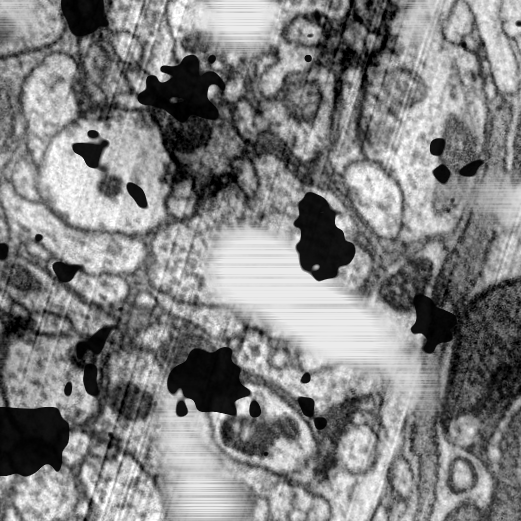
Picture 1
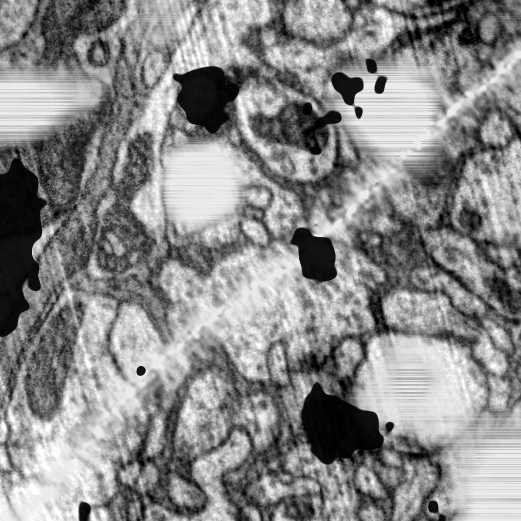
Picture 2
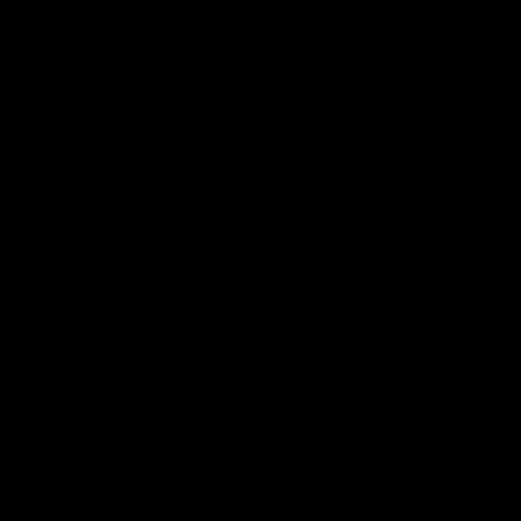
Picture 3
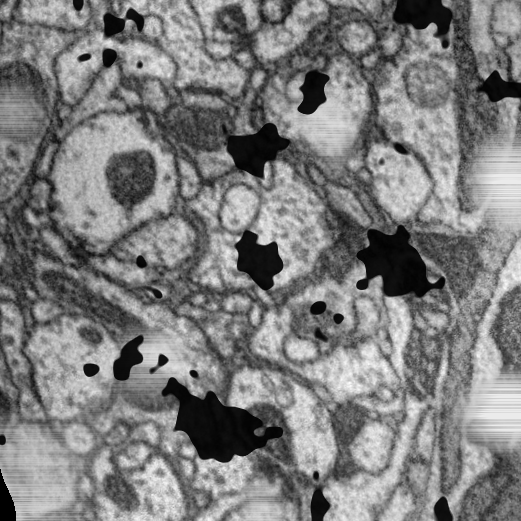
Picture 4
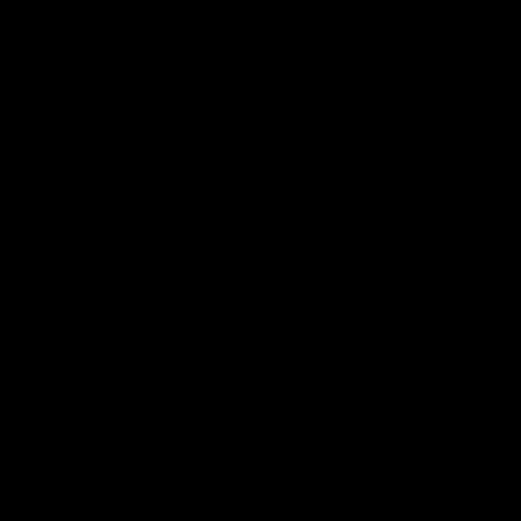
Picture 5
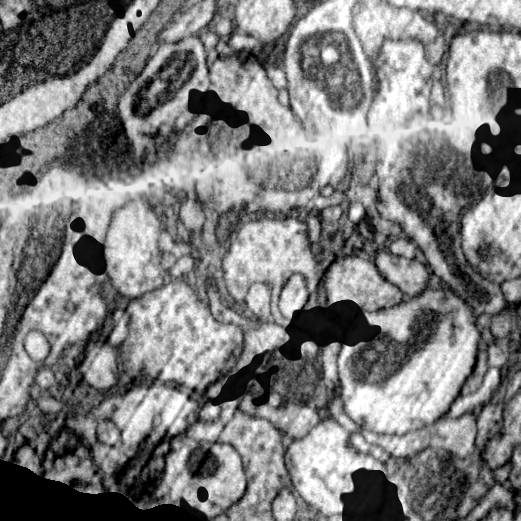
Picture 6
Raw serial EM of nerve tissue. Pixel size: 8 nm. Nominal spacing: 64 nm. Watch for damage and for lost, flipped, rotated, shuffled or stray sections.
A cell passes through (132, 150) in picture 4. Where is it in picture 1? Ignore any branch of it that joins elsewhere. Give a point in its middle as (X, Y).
(110, 171)

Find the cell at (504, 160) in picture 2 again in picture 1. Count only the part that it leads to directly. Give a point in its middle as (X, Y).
(50, 382)

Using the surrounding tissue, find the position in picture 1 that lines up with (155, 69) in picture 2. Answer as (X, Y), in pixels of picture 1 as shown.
(404, 466)

